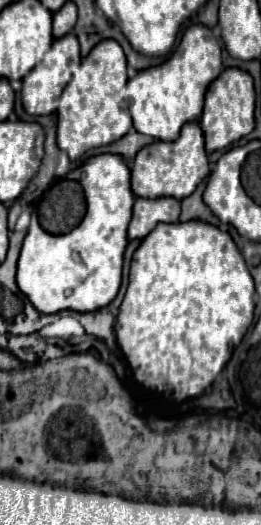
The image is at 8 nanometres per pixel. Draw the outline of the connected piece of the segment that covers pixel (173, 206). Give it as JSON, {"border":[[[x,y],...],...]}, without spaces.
{"border":[[[170,196],[136,198],[134,212],[128,226],[128,238],[144,238],[160,222],[178,222],[180,202]]]}

